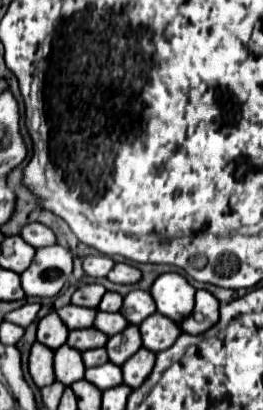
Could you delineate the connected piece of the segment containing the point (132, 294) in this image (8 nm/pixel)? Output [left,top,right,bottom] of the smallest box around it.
[121,289,155,325]

